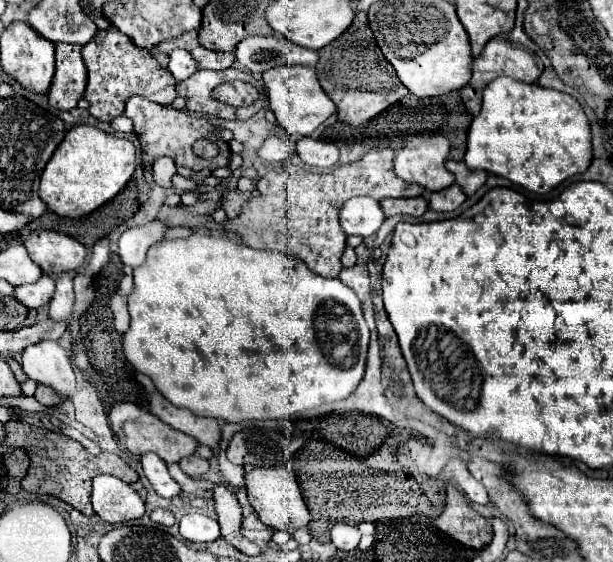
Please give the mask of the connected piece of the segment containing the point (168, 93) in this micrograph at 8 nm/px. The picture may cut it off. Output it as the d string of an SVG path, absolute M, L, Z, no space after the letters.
M109 25L109 29L97 31L95 37L81 49L81 57L89 73L85 99L91 103L89 113L99 121L111 123L115 117L119 117L123 113L125 101L133 95L147 97L149 101L161 105L169 105L177 97L177 81L173 81L173 75L165 67L161 67L147 49L133 45L133 41L113 25Z

